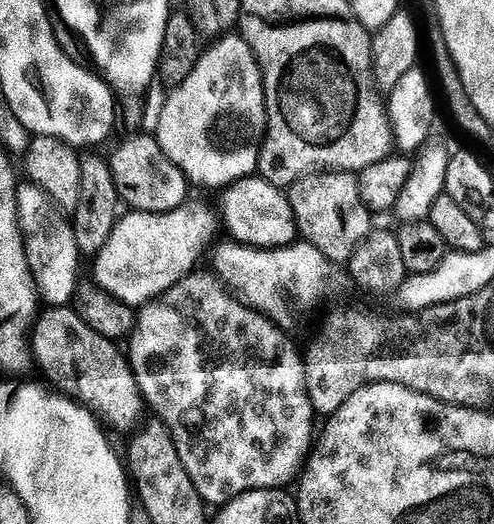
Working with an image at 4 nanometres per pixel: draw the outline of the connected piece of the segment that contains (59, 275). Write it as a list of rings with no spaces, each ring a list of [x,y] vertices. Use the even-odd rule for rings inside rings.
[[[30,181],[16,186],[16,213],[21,224],[26,246],[26,265],[34,282],[39,282],[37,291],[43,294],[47,307],[65,307],[76,298],[75,282],[79,279],[81,256],[75,248],[75,236],[55,220],[56,208],[39,187]]]

